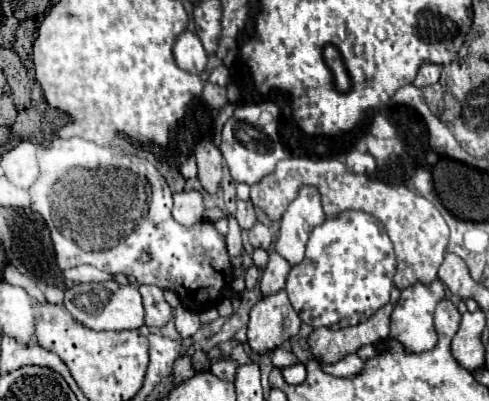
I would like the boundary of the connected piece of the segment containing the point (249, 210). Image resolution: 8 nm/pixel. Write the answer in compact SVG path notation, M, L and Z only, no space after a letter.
M238 201L236 219L238 219L238 223L240 223L242 229L250 229L256 223L256 213L254 213L252 201Z

